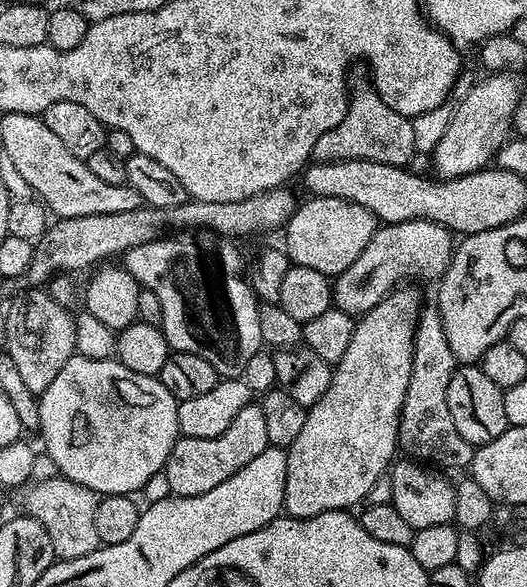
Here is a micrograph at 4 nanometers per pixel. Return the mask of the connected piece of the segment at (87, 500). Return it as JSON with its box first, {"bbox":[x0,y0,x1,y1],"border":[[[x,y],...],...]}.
{"bbox":[22,474,100,560],"border":[[[54,474],[51,480],[42,480],[38,485],[25,489],[26,497],[22,504],[25,515],[36,518],[40,526],[52,538],[52,550],[58,560],[84,558],[84,554],[92,554],[100,546],[96,534],[96,506],[100,499],[98,493],[88,490],[88,486],[80,486],[67,480],[61,474]]]}

